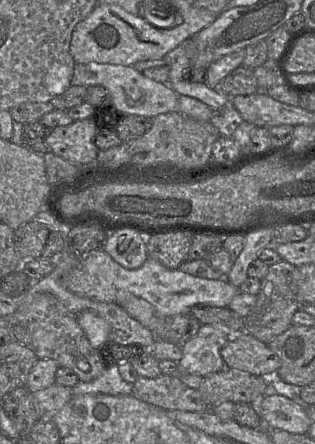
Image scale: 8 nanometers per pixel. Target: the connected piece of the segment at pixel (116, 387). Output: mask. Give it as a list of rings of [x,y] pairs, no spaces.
[[[109,363],[102,374],[91,382],[79,381],[72,387],[73,396],[105,394],[111,396],[131,395],[133,384],[124,381],[118,371],[119,363]]]

